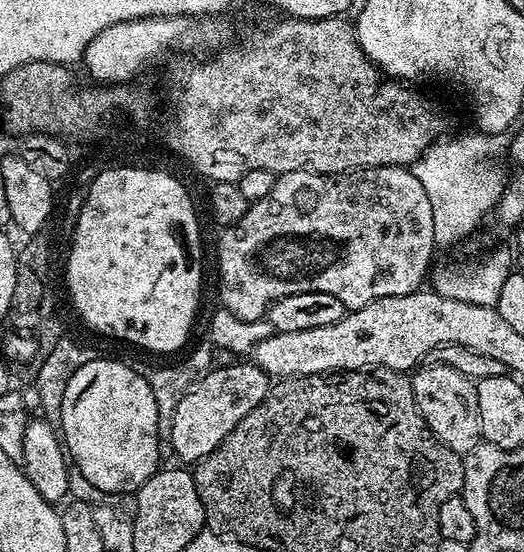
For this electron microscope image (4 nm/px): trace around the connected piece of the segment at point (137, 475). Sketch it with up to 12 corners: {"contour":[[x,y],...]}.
{"contour":[[92,357],[59,423],[85,481],[111,496],[160,470],[153,390]]}

